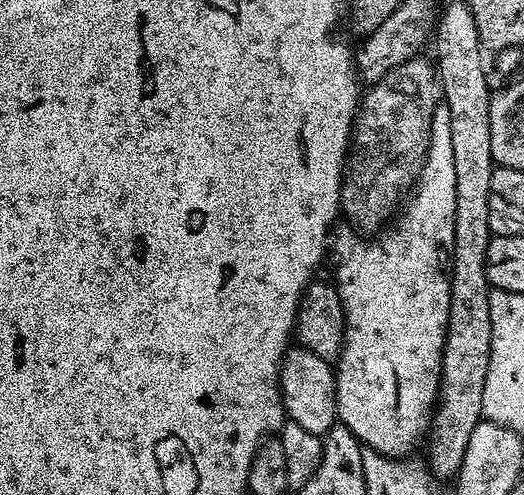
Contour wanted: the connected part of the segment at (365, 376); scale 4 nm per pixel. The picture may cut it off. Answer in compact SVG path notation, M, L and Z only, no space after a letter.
M444 106L433 111L427 163L400 212L401 217L392 221L393 229L391 224L384 233L385 252L377 244L365 245L353 230L338 236L336 233L331 240L331 256L337 259L335 287L345 311L345 343L335 361L337 417L364 447L391 457L408 453L405 451L416 442L417 435L426 431L441 386L441 355L451 302L449 271L455 242L455 158L451 151L451 114Z

